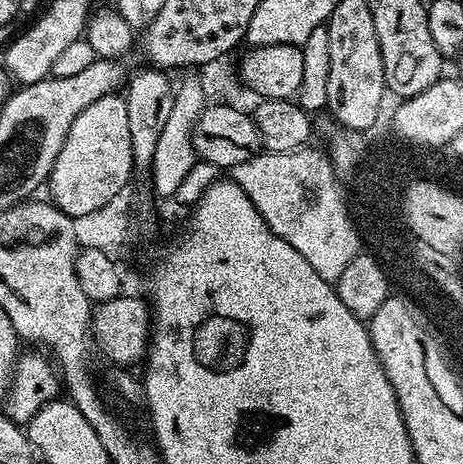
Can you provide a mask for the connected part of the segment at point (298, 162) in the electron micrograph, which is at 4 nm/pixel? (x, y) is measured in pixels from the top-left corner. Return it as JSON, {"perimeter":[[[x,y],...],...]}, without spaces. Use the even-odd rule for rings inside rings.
{"perimeter":[[[314,147],[287,152],[259,151],[258,155],[240,162],[240,166],[232,166],[228,176],[248,194],[266,225],[305,258],[320,278],[337,282],[340,274],[344,274],[344,266],[360,255],[360,228],[350,221],[346,196],[342,193],[344,184],[333,162],[321,147]]]}

